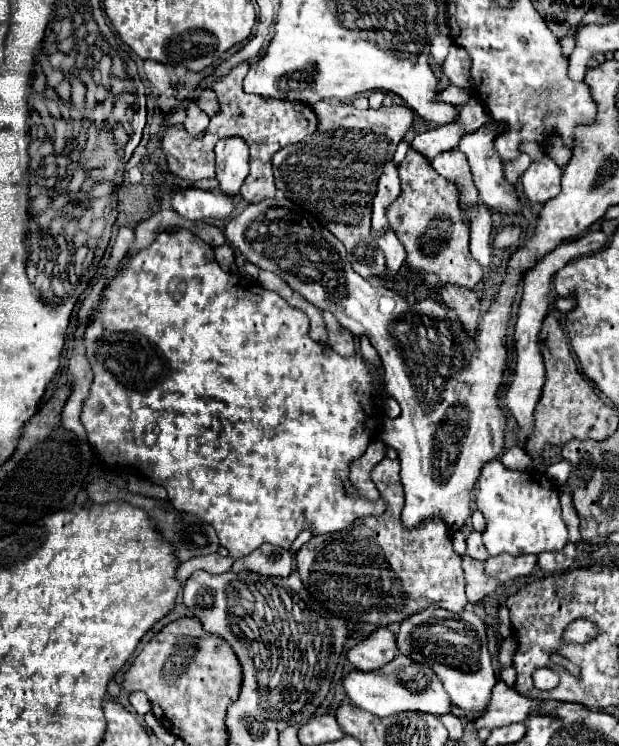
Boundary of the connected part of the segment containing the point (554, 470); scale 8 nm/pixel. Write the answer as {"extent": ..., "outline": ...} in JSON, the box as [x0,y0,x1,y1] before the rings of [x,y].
{"extent":[546,460,570,486],"outline":[[[560,460],[558,464],[552,464],[552,466],[548,466],[548,470],[546,470],[546,474],[558,484],[558,486],[562,486],[566,480],[568,480],[568,476],[570,476],[570,462],[566,462],[566,460]]]}

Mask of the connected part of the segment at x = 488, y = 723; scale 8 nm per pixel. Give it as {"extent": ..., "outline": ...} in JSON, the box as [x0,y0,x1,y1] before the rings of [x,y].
{"extent":[474,680,542,730],"outline":[[[500,680],[492,692],[492,704],[488,706],[488,712],[484,712],[474,722],[474,726],[494,730],[500,726],[508,726],[512,722],[524,722],[528,716],[538,714],[540,706],[542,706],[542,702],[520,696],[516,690],[508,688]]]}

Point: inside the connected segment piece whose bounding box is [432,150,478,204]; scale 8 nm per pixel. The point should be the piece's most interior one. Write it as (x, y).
(453, 163)

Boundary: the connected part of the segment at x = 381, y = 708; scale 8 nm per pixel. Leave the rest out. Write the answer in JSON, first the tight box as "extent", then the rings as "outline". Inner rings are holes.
{"extent":[342,654,452,716],"outline":[[[398,654],[380,672],[372,672],[372,674],[364,674],[358,670],[350,672],[342,684],[348,698],[358,708],[364,708],[376,716],[392,716],[398,712],[428,712],[440,716],[452,712],[452,700],[444,690],[440,678],[432,672],[432,668],[416,664],[404,654]]]}

